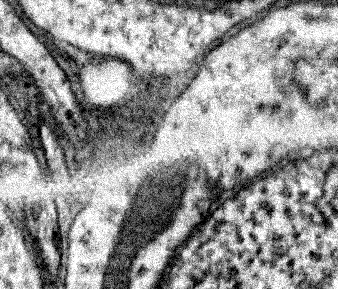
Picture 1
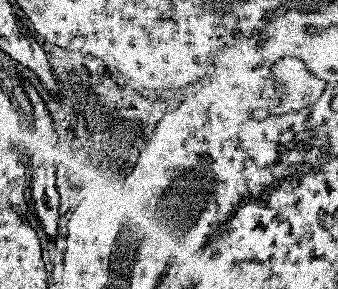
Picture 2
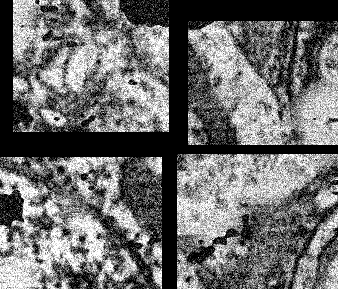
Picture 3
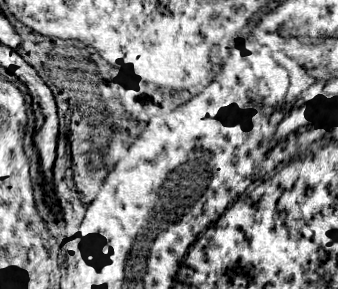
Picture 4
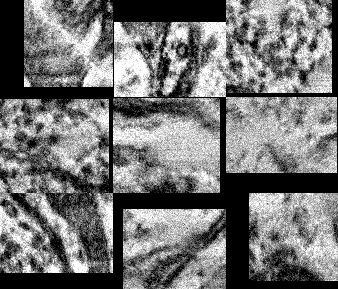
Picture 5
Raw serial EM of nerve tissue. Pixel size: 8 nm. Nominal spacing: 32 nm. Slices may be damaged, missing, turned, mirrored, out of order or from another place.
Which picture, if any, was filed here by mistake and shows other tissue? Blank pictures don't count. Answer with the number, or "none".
none

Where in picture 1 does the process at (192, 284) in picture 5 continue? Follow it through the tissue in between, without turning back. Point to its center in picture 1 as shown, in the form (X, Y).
(6, 29)

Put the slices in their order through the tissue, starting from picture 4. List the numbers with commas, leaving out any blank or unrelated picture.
4, 3, 2, 5, 1

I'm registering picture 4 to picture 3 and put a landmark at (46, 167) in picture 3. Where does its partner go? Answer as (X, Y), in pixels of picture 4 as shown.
(279, 151)

